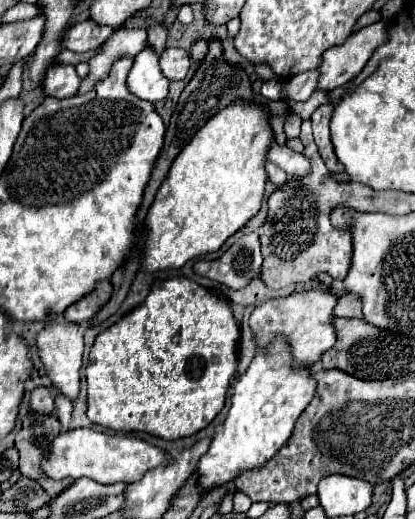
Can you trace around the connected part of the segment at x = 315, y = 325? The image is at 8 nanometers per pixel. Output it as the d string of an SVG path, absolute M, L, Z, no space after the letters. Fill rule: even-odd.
M308 290L300 294L290 294L276 300L266 300L260 304L252 316L250 326L256 334L256 344L268 342L272 334L288 334L292 338L292 356L296 362L304 364L316 364L326 350L330 350L336 344L336 328L334 328L334 296L326 294L324 290Z

